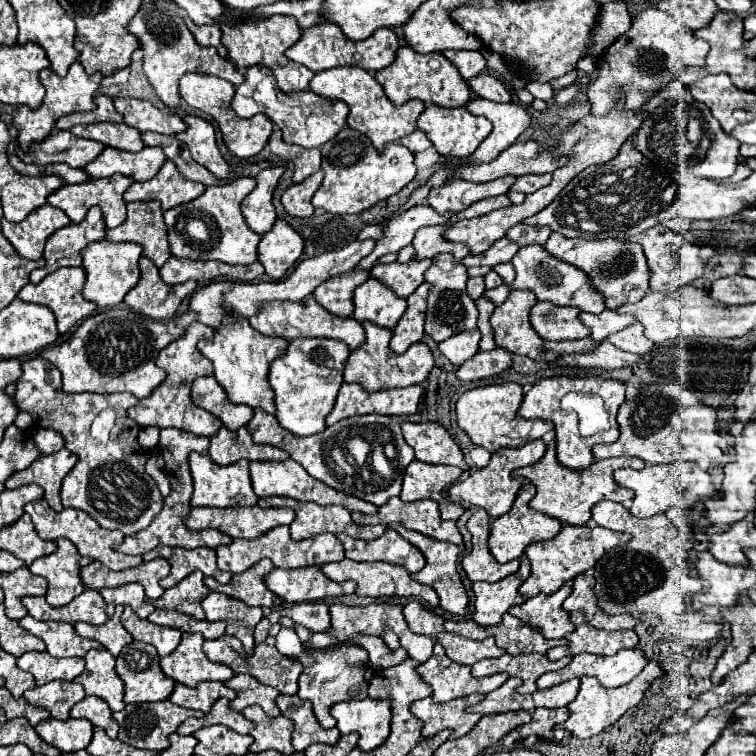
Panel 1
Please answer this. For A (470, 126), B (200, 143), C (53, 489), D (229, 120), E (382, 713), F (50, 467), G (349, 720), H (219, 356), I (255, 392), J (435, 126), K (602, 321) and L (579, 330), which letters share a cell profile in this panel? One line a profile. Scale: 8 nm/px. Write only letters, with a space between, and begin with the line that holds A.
A J
B
C F
D
E G
H I
K
L

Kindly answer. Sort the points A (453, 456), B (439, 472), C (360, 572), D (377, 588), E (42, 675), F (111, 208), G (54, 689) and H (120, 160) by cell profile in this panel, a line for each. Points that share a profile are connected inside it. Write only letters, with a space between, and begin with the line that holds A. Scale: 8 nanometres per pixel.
A
B
C D
E
F
G
H

